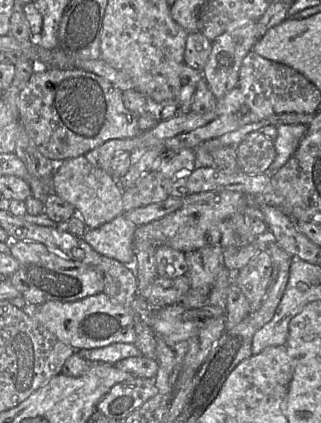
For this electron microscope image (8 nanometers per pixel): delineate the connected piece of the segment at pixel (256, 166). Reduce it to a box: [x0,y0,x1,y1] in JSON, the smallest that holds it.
[238,132,276,174]

